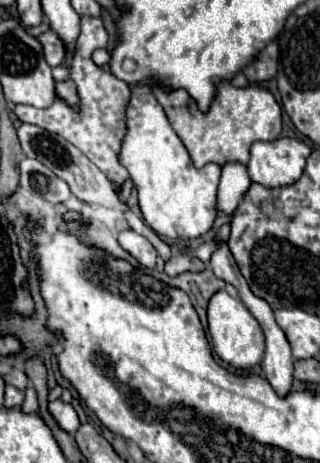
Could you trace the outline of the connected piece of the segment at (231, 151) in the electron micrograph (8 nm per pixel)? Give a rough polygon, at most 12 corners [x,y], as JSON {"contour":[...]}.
{"contour":[[221,82],[207,114],[153,88],[195,168],[249,162],[277,140],[281,108],[261,86]]}

